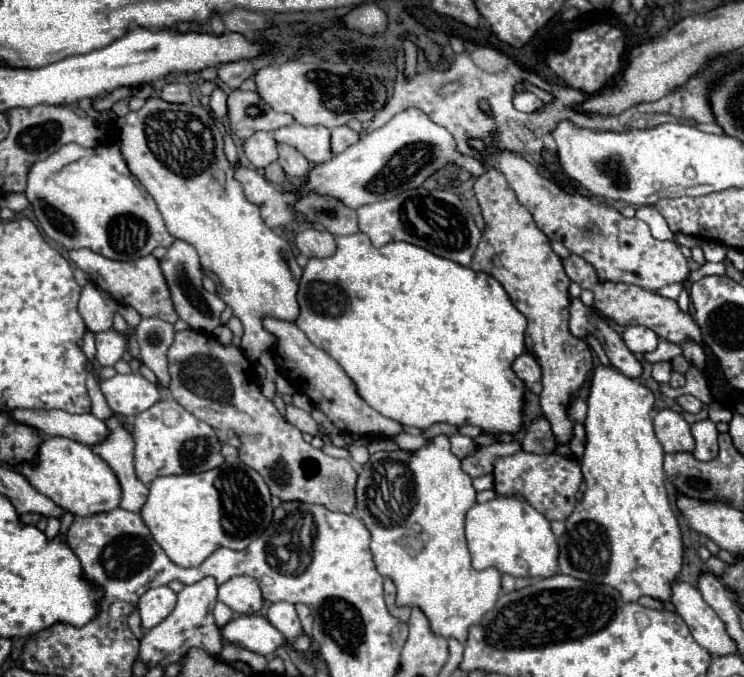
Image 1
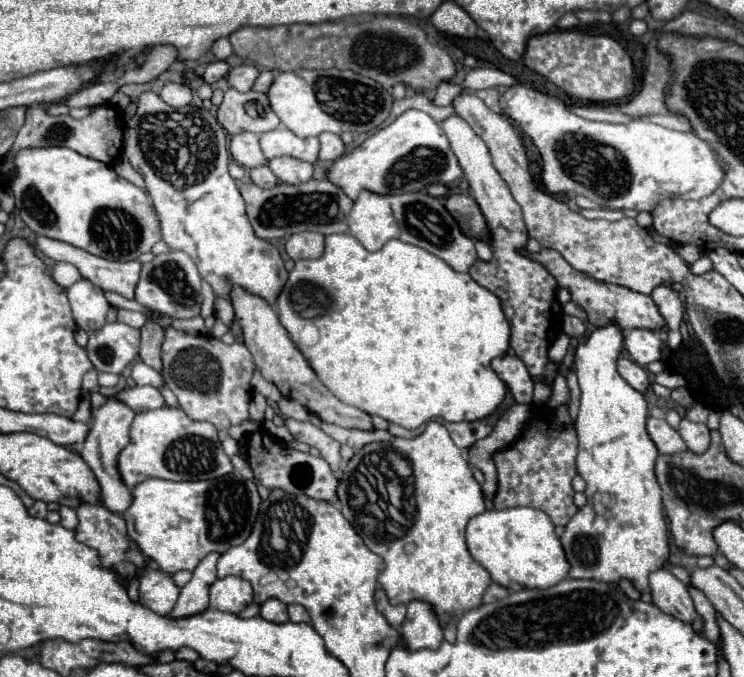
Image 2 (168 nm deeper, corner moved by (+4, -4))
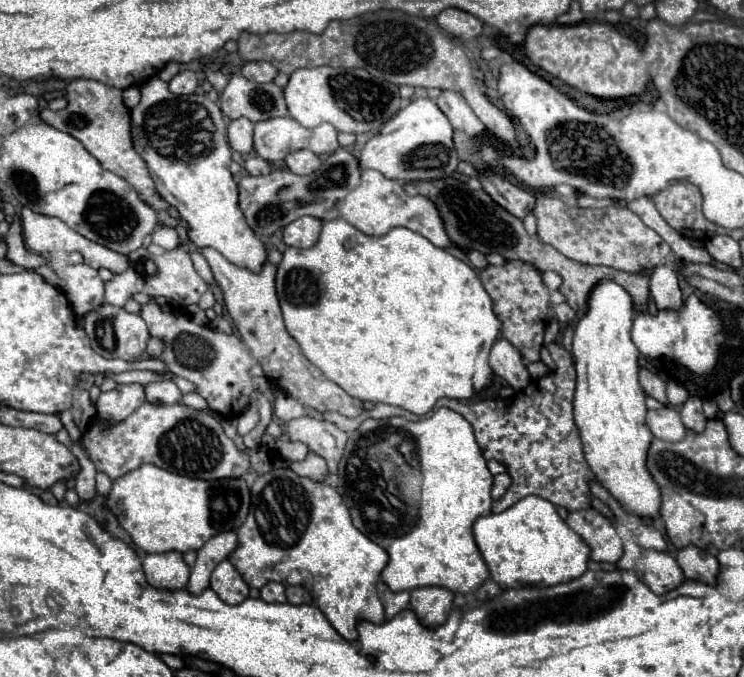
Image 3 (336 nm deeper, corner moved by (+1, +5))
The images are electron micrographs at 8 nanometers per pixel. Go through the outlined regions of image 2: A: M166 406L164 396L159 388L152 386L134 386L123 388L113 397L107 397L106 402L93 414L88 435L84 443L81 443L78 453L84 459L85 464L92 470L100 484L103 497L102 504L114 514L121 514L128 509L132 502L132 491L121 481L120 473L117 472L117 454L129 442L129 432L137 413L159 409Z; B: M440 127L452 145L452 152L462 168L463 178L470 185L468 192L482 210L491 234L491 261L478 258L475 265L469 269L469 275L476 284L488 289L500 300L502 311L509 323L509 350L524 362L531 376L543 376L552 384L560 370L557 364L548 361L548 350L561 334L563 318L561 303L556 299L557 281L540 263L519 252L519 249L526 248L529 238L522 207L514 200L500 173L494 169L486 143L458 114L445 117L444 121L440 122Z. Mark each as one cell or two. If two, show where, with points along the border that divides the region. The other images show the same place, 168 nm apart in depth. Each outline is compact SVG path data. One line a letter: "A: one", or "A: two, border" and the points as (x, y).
A: two, border (115, 395), (125, 402), (135, 413)
B: one

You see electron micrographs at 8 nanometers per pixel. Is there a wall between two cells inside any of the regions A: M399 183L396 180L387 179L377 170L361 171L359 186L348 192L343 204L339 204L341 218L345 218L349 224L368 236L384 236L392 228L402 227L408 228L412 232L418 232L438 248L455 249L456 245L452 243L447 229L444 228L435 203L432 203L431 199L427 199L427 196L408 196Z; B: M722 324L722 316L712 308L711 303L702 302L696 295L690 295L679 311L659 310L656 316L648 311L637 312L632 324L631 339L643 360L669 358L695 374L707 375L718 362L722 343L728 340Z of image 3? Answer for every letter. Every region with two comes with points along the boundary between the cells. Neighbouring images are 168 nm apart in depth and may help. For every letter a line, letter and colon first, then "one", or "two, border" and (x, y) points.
A: one
B: one

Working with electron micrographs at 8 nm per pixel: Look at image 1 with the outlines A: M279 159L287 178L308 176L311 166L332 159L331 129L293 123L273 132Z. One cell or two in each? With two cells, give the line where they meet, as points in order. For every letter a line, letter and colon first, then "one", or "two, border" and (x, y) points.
A: two, border (277, 144), (286, 142), (293, 146), (311, 165)

